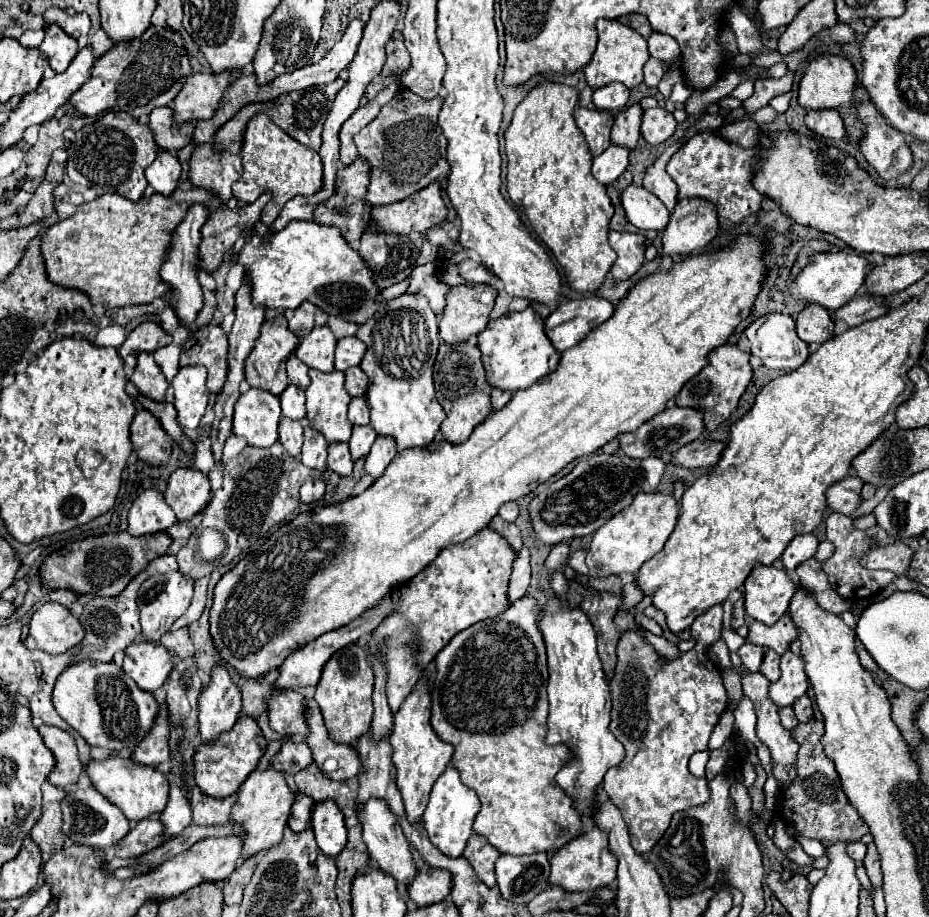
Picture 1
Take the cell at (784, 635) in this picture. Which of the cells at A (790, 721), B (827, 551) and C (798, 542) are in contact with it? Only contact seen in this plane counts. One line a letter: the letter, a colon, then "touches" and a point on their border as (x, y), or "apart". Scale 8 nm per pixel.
A: apart
B: apart
C: apart

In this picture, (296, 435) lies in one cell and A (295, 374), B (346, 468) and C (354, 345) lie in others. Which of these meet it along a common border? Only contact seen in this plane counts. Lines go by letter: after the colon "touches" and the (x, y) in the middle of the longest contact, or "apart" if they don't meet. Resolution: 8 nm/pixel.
A: apart
B: apart
C: apart

